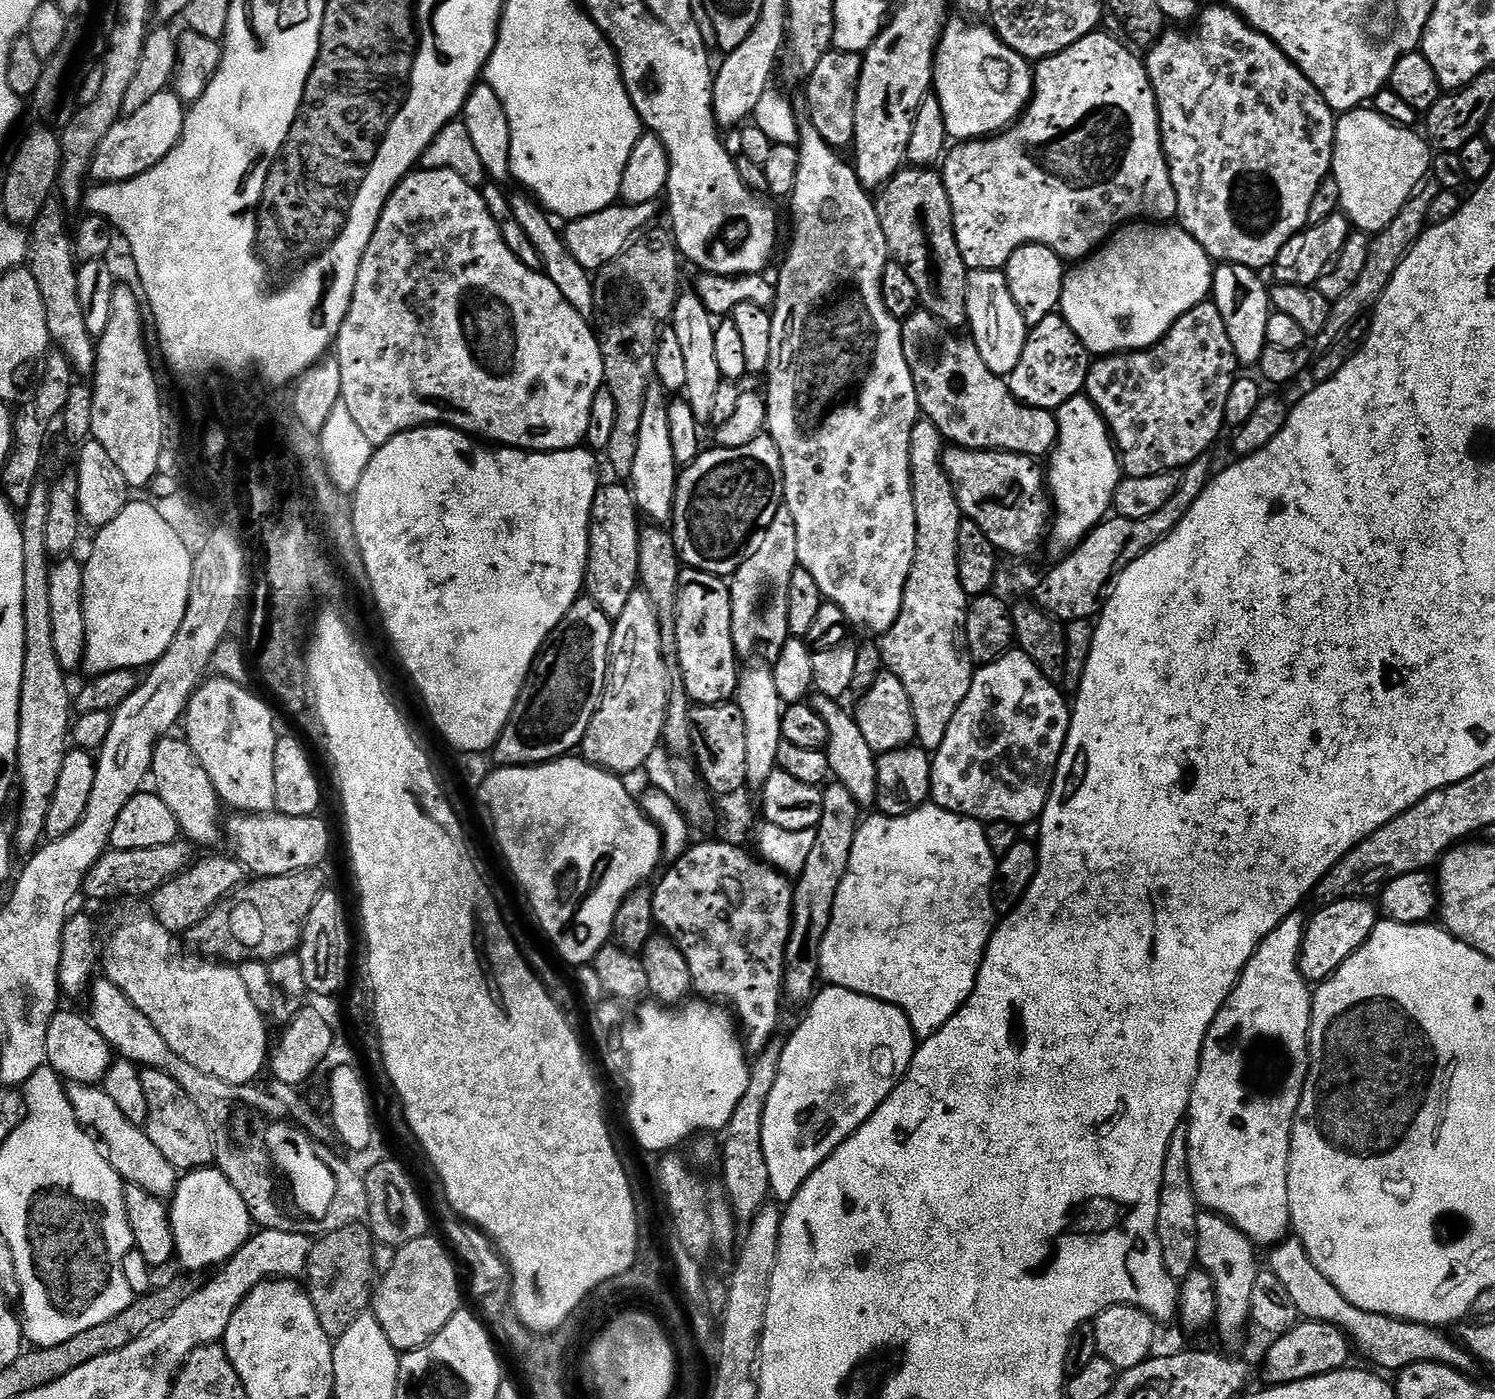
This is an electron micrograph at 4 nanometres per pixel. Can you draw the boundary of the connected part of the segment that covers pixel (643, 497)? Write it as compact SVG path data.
M653 382L646 394L637 457L634 458L633 469L628 479L636 507L647 519L652 519L649 521L656 524L671 521L680 473L680 465L674 458L674 448L671 445L668 405L667 393L658 382Z

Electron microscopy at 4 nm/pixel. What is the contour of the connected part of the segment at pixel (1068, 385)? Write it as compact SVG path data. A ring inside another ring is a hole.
M1053 314L1031 325L1022 358L1006 378L1008 389L1020 404L1055 413L1070 398L1084 392L1089 367L1090 353L1082 346L1078 334L1070 330L1063 316Z

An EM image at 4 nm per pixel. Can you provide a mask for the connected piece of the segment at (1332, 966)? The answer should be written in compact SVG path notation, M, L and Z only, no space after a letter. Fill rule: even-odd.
M1371 899L1333 900L1325 903L1321 912L1316 912L1305 923L1304 941L1300 951L1300 973L1309 985L1319 986L1358 951L1370 938L1378 922L1378 908Z

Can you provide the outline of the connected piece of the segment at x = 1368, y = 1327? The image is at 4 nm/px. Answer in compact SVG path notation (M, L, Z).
M1289 1238L1275 1245L1267 1253L1267 1271L1272 1272L1286 1286L1290 1299L1299 1310L1304 1320L1317 1320L1326 1322L1340 1328L1352 1341L1352 1347L1360 1352L1377 1369L1389 1368L1392 1374L1399 1373L1411 1364L1445 1364L1448 1368L1456 1368L1465 1374L1471 1373L1474 1365L1474 1357L1471 1352L1465 1350L1459 1343L1451 1344L1448 1341L1447 1331L1431 1324L1412 1324L1408 1320L1396 1320L1393 1316L1382 1316L1358 1310L1331 1284L1308 1259L1304 1242L1299 1238Z

